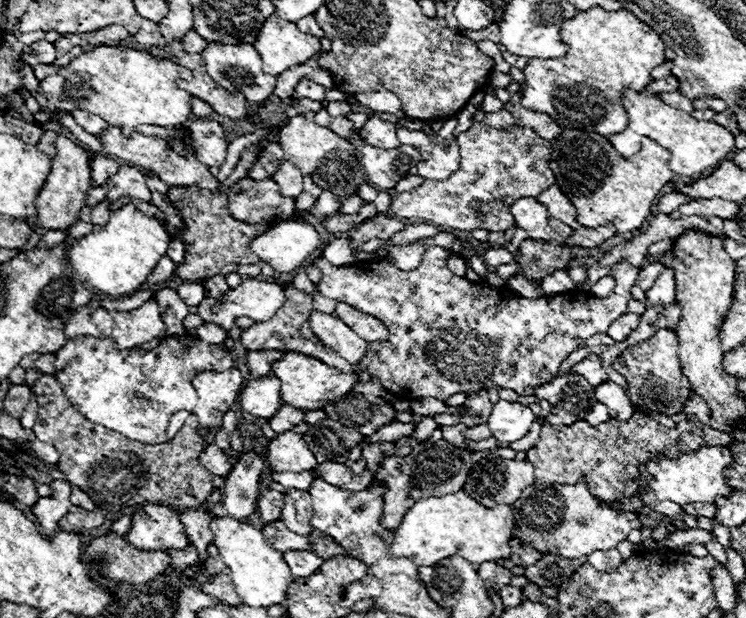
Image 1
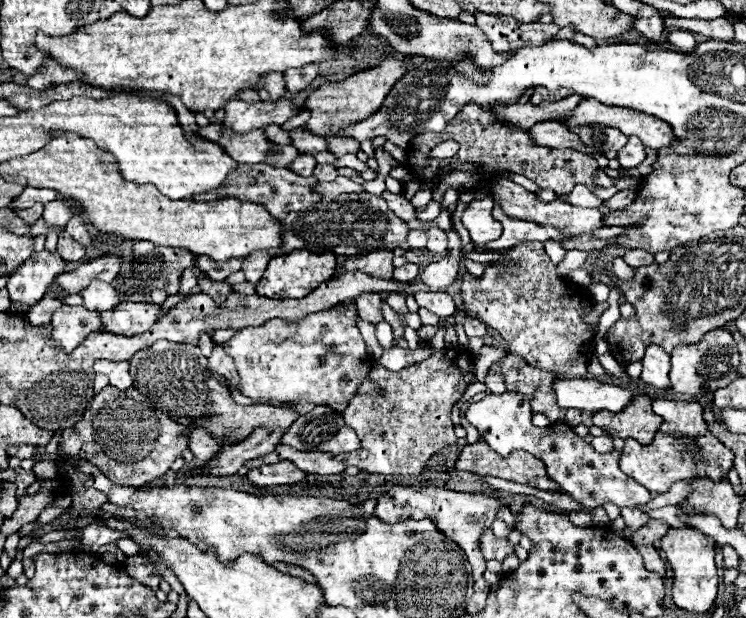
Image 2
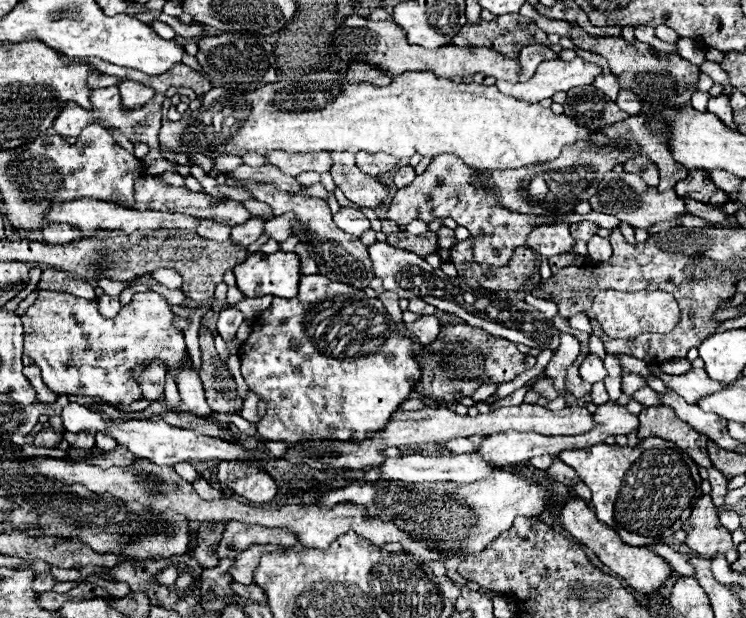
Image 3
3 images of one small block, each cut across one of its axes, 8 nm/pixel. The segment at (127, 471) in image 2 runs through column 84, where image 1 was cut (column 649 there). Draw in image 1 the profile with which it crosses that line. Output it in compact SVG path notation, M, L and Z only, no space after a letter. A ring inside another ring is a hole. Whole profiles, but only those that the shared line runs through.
M634 410L632 418L628 422L616 422L616 418L610 418L608 422L592 428L584 420L574 422L570 426L552 426L548 422L542 424L540 438L534 448L528 450L526 460L532 462L536 470L536 480L542 484L576 484L580 478L586 480L588 490L604 502L618 502L622 498L632 497L642 485L639 479L638 466L652 460L656 454L664 454L666 458L680 458L682 454L696 452L704 446L704 432L700 424L692 426L692 416L688 414L676 414L676 416L664 416L664 414L642 414Z

